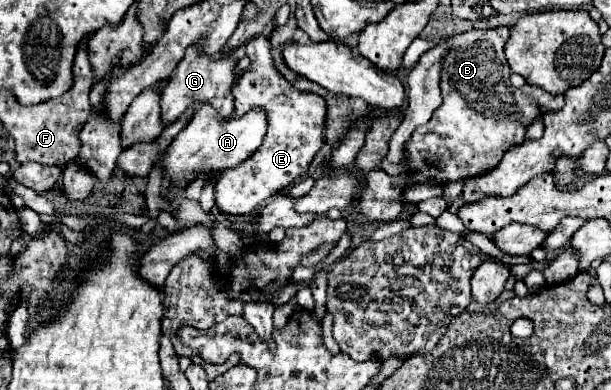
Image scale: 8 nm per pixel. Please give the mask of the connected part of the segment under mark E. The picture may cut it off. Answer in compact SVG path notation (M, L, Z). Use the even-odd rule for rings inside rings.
M255 36L247 42L251 66L233 84L234 113L238 118L253 108L267 112L267 134L257 152L233 170L225 170L215 186L215 204L223 214L249 214L263 200L281 192L295 182L311 164L317 150L323 146L327 104L321 96L299 92L275 70L271 44L265 36Z

